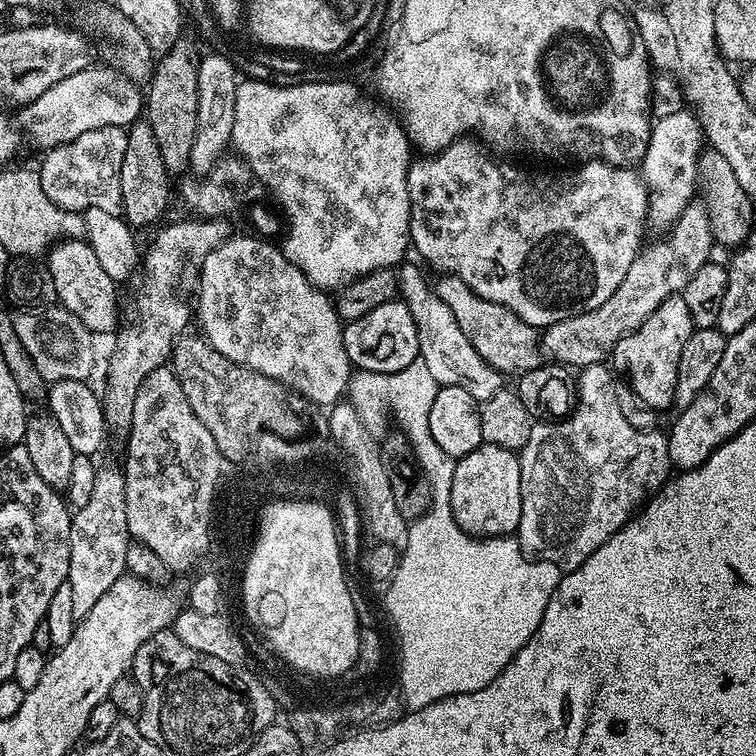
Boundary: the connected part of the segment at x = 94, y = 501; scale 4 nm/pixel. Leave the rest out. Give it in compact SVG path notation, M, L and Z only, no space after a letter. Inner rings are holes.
M119 463L103 464L97 467L94 474L94 491L90 502L86 506L75 509L71 513L72 525L70 526L70 570L68 571L67 584L70 586L74 601L74 614L82 617L90 614L98 598L118 582L118 578L126 572L126 550L130 543L128 527L126 526L126 482L124 470Z

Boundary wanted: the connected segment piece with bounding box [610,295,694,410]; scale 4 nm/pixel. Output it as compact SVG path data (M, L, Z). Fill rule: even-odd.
M683 295L671 296L630 334L626 334L614 346L610 357L610 364L623 379L646 402L646 406L663 410L673 407L674 382L678 378L678 358L682 358L682 346L686 346L686 338L694 330L690 310L686 310Z

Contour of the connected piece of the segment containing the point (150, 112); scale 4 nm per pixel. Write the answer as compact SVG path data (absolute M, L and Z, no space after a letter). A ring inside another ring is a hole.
M179 42L159 57L148 80L149 88L146 88L144 116L154 131L164 169L170 176L187 173L190 149L197 130L197 63L185 44Z

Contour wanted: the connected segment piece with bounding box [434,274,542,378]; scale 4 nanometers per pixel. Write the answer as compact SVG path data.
M447 274L439 278L441 280L434 284L438 298L446 302L446 306L450 306L454 322L458 324L462 334L466 334L470 346L474 346L474 350L482 354L485 362L497 368L505 377L512 376L511 378L519 378L522 373L534 370L542 363L541 333L519 311L474 294L474 290L470 290L470 286L462 282L462 278Z

